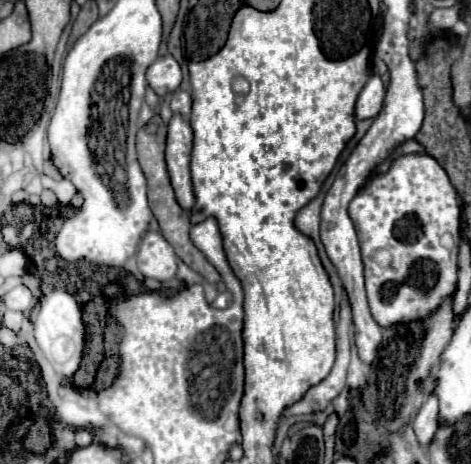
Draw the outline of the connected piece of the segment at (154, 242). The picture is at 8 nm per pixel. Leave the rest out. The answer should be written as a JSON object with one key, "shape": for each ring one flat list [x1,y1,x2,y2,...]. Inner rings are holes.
{"shape":[[148,230,138,248,138,268,146,278,170,280,176,274,176,254,172,244,160,234]]}

